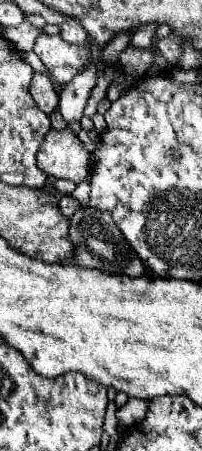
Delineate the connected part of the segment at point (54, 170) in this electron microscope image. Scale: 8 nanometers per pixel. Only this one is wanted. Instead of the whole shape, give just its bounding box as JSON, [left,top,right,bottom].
[38,130,92,184]

